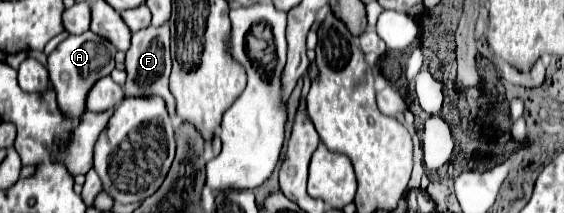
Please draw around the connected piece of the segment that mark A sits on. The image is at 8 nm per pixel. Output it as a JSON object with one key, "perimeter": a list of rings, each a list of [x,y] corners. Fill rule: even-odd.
{"perimeter":[[[86,31],[82,35],[70,35],[48,55],[50,83],[56,91],[58,107],[60,111],[64,111],[64,115],[68,115],[68,119],[78,119],[82,113],[86,113],[88,91],[92,89],[92,83],[110,75],[110,71],[114,69],[114,55],[114,45],[92,31]]]}

